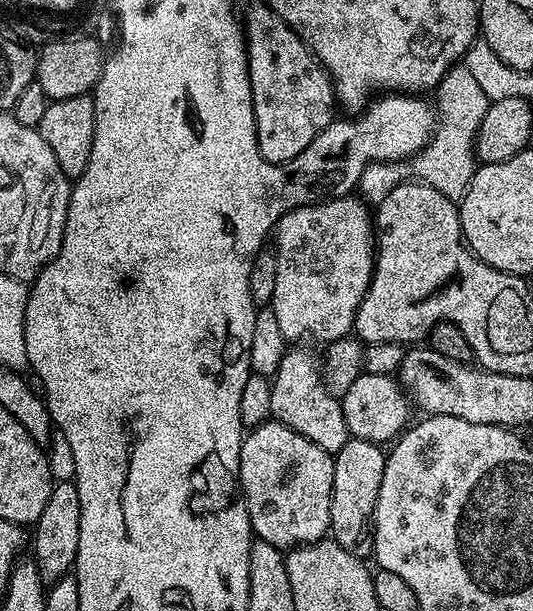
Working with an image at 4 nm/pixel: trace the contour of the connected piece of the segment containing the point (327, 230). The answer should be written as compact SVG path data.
M355 195L345 197L332 197L326 201L320 201L313 205L303 205L300 209L289 211L279 220L278 225L273 229L273 252L277 259L277 287L273 287L273 299L270 309L277 315L277 327L281 327L281 335L289 343L303 343L306 337L312 337L321 343L333 342L346 338L355 328L355 316L357 307L361 307L361 299L367 294L367 288L371 282L371 276L375 270L375 254L377 252L377 238L375 236L375 226L373 224L373 213L366 201Z

